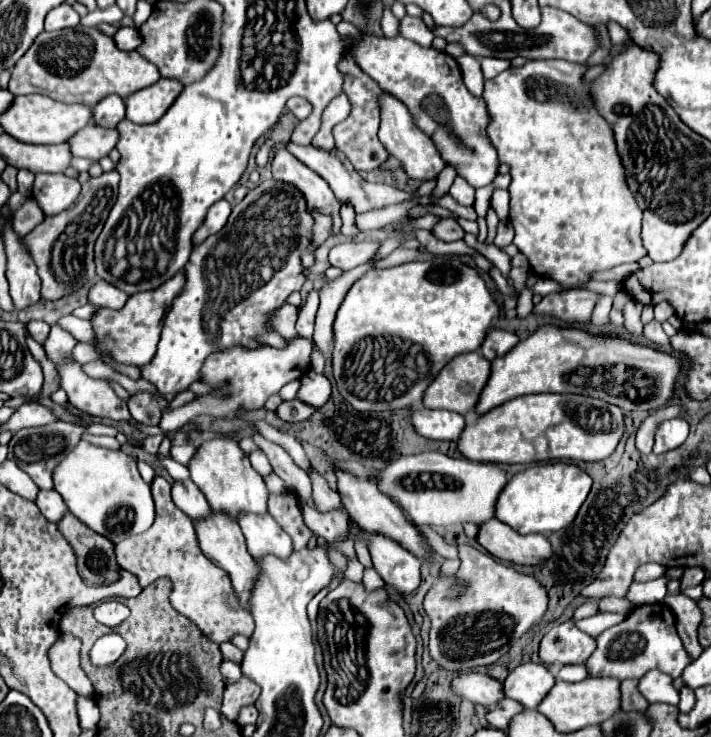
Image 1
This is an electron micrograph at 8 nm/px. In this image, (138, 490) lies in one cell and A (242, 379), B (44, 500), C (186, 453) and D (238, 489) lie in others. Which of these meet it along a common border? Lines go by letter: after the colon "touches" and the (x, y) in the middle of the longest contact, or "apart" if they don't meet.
A: apart
B: touches (62, 498)
C: apart
D: apart

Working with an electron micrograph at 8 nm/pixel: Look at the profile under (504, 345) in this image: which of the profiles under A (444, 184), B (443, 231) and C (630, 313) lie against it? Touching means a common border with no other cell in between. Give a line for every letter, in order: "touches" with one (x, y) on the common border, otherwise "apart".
A: apart
B: apart
C: apart

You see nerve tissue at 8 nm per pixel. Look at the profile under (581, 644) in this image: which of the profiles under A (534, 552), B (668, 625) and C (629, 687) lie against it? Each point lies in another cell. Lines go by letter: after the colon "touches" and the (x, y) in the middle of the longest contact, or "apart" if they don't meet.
A: apart
B: touches (593, 651)
C: apart

